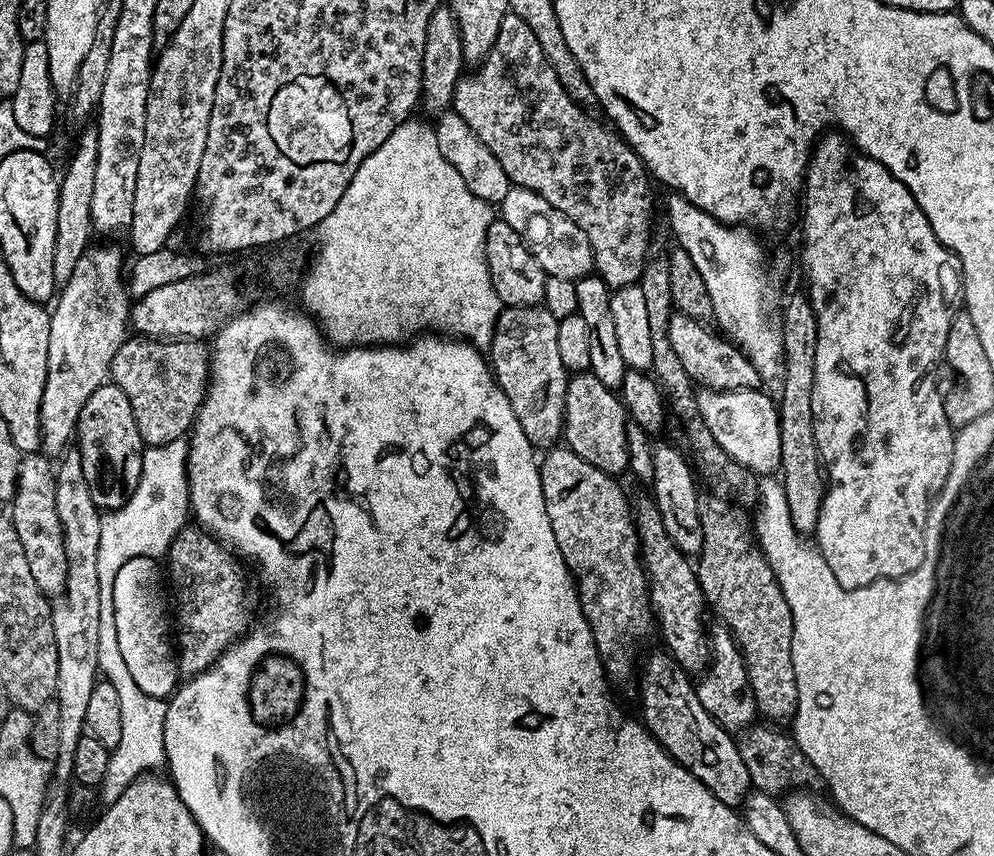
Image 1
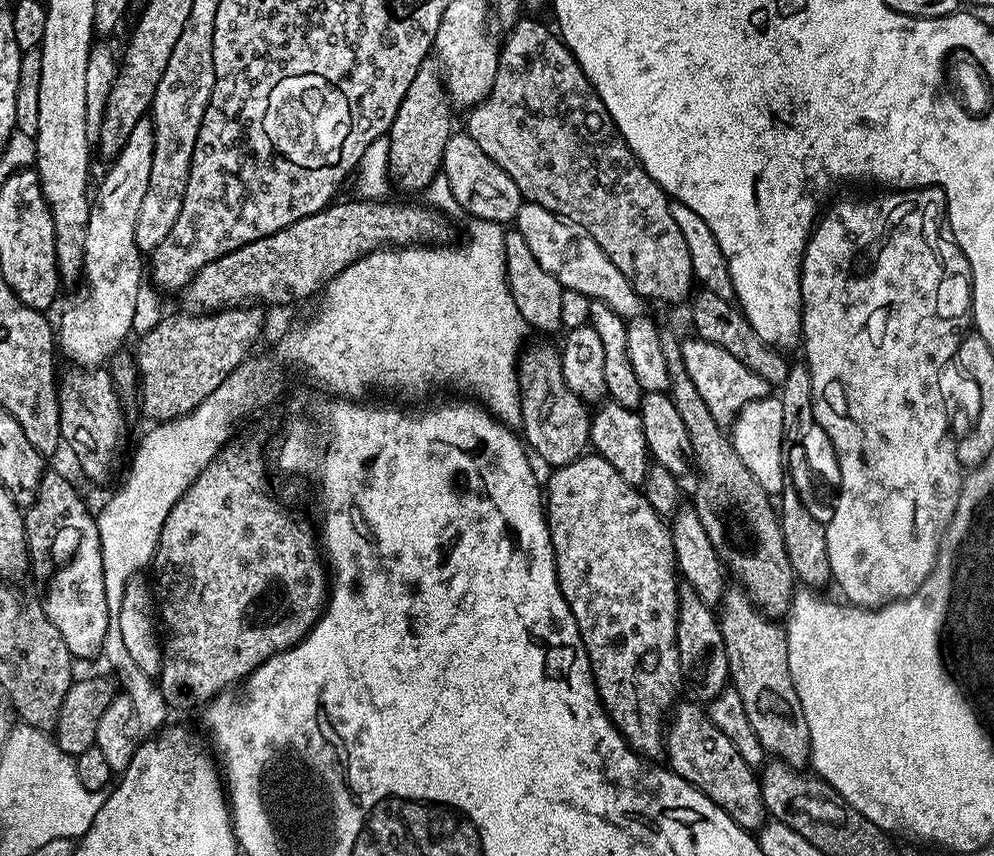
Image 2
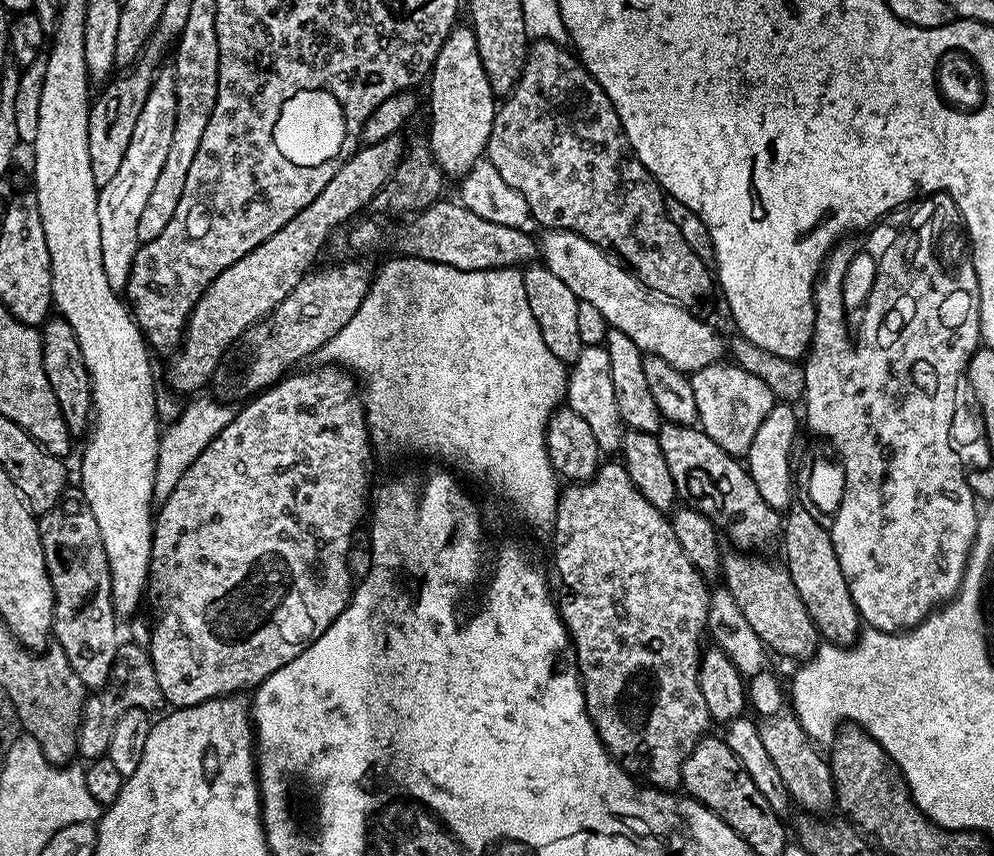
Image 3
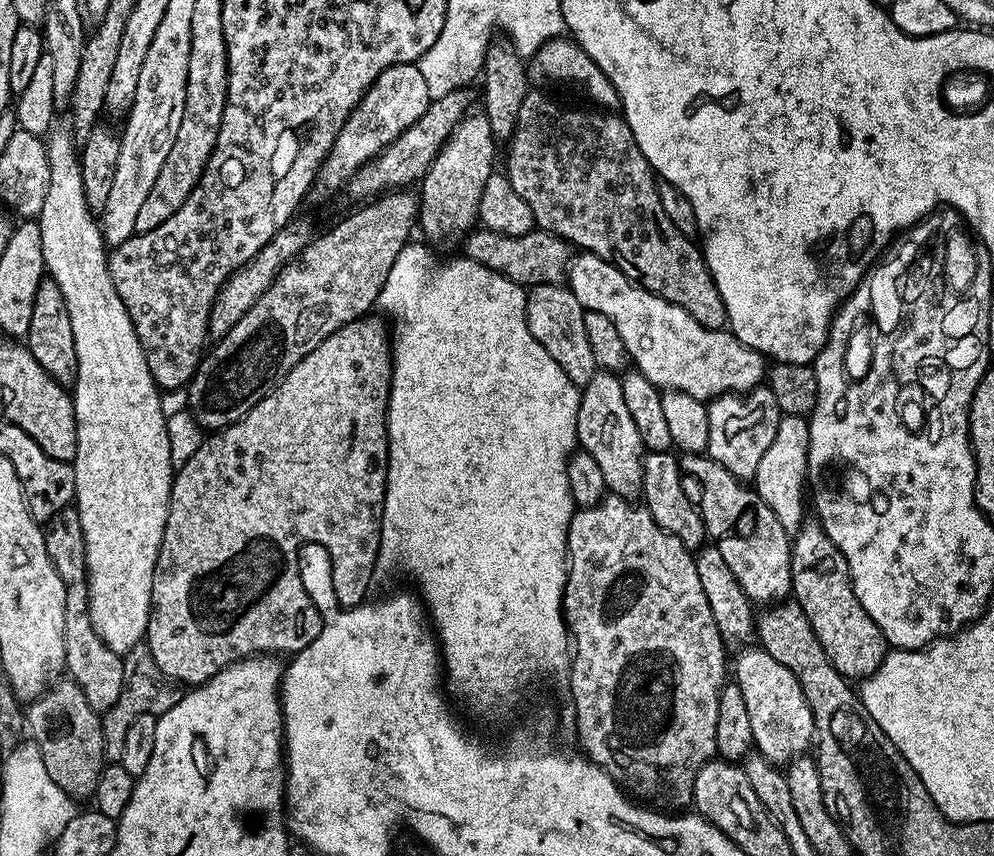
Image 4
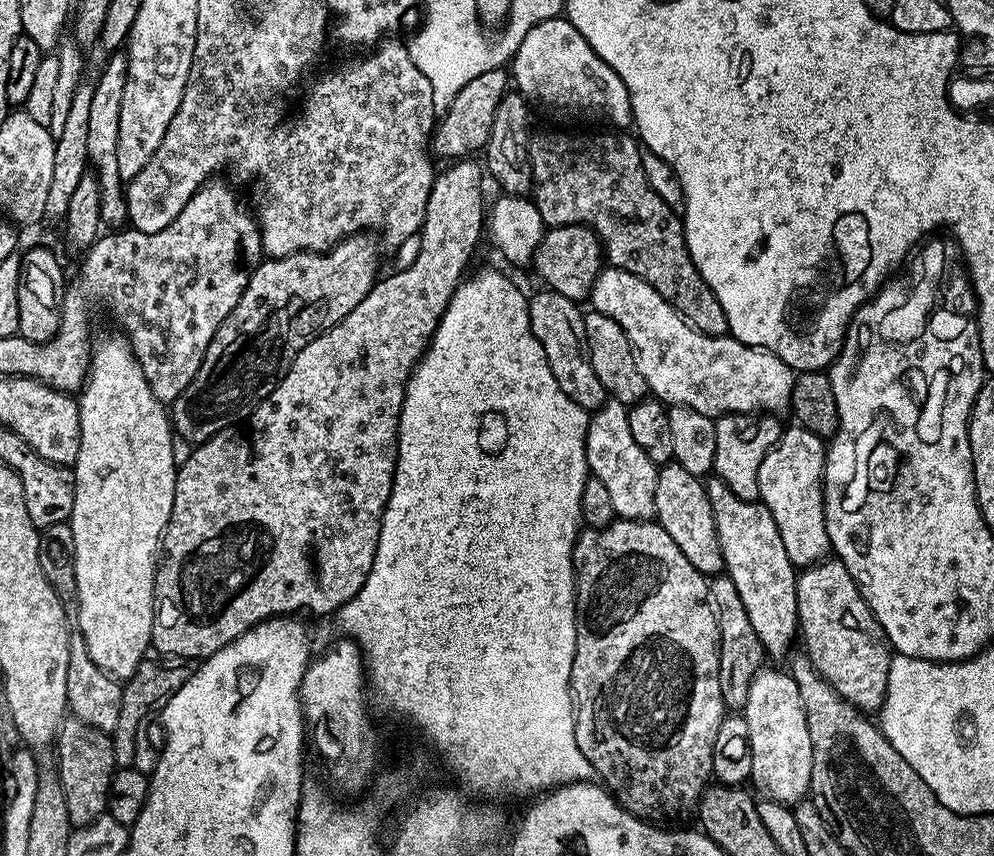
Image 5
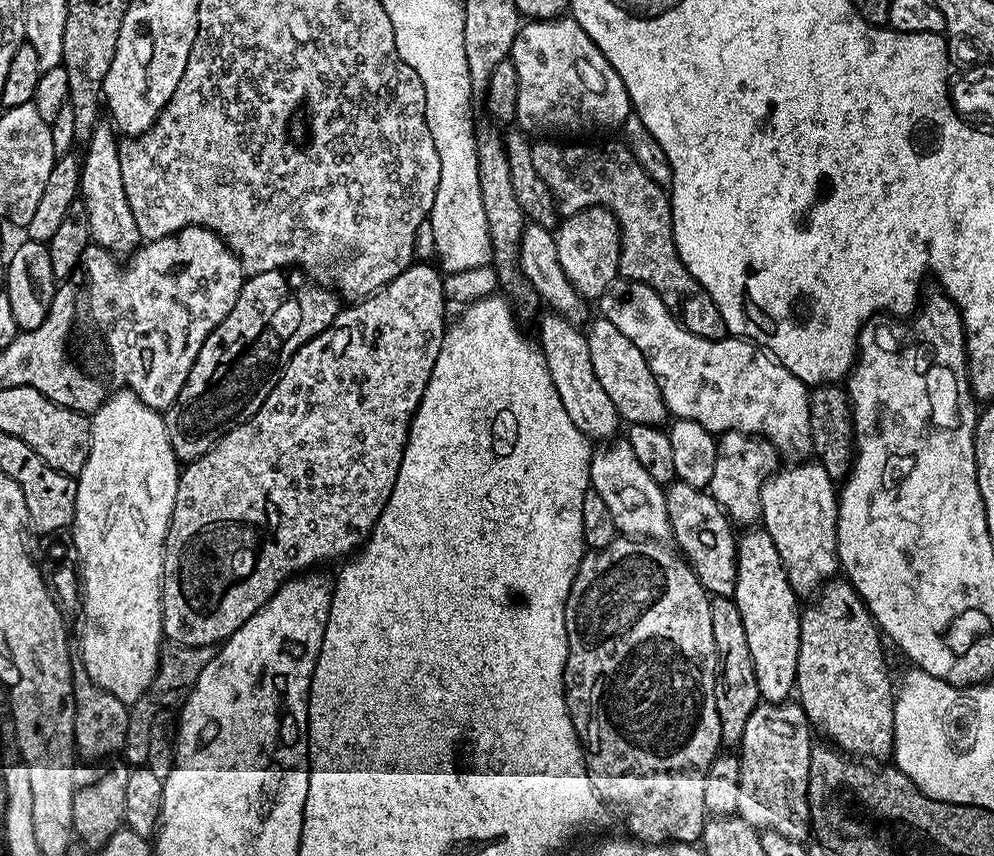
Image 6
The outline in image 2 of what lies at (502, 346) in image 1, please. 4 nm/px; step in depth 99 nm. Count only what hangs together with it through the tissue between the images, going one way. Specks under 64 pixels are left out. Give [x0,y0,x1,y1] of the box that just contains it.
[518,343,590,470]

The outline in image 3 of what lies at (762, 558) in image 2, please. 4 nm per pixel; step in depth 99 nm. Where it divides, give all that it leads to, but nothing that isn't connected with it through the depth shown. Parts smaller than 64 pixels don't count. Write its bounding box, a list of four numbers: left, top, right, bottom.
[722,550,822,662]

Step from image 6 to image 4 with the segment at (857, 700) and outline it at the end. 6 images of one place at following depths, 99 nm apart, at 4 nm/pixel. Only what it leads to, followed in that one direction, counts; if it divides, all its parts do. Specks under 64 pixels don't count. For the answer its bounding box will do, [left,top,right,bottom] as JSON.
[792,519,886,682]

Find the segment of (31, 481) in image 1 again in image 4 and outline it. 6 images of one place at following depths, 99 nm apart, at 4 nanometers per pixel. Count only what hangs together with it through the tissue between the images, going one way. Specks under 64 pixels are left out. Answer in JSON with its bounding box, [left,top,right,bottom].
[46,506,124,713]

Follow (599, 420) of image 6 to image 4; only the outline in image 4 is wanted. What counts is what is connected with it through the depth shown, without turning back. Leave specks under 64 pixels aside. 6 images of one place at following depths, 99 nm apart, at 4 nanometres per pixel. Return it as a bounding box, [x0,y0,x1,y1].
[526,284,598,386]

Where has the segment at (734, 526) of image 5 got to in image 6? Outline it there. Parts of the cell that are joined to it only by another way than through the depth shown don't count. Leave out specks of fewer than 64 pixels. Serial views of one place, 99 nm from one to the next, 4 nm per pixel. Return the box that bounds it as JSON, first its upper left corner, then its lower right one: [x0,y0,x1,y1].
[734,526,802,704]

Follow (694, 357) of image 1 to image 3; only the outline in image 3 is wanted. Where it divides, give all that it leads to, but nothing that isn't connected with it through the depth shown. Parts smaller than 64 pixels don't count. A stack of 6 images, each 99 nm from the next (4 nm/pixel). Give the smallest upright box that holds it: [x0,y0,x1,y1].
[691,362,778,458]

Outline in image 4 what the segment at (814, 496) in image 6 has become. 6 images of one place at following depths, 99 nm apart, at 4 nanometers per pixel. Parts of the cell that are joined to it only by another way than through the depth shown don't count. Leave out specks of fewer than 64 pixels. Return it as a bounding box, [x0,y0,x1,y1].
[754,415,810,534]

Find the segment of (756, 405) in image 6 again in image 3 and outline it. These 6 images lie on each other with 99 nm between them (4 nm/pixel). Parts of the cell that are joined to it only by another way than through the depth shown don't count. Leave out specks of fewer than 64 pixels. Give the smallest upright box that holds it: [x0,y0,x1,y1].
[538,228,725,374]

